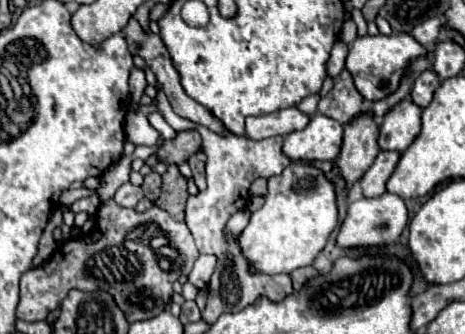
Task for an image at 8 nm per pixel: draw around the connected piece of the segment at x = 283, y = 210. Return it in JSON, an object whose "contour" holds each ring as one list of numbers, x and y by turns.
{"contour":[[290,163,280,175,268,179,264,205,252,213,248,227,238,241,248,257,252,271,260,273,292,273,298,267,314,265,322,253,330,233,338,225,336,189,326,175,312,163]]}

